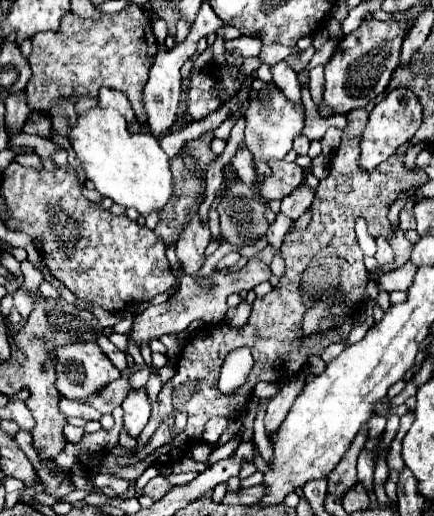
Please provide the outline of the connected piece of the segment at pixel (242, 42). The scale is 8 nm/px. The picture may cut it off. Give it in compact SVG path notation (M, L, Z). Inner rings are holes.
M238 37L234 41L226 41L224 47L226 47L228 53L238 49L242 57L256 57L260 53L260 49L262 49L262 43L260 43L258 37Z

